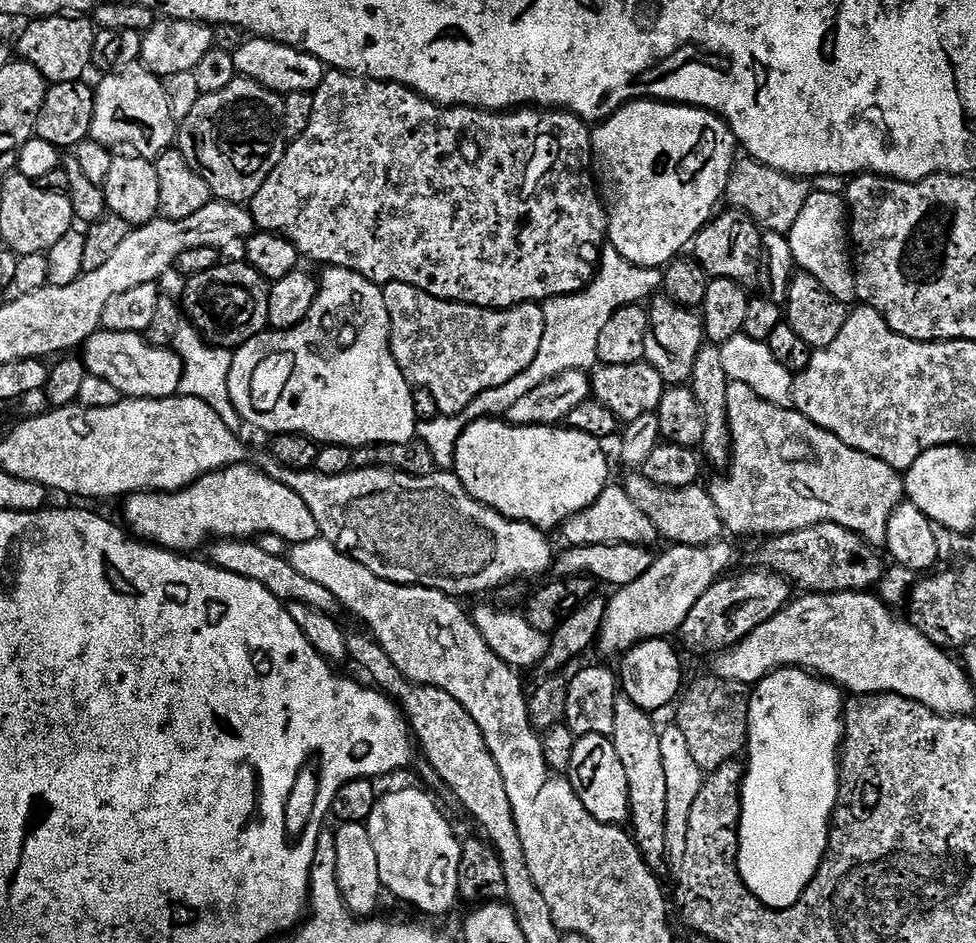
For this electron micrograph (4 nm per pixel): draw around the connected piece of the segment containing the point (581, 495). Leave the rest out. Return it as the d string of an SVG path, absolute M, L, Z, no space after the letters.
M504 418L474 422L456 443L456 477L478 502L541 530L559 529L608 487L605 445L567 426L518 426Z

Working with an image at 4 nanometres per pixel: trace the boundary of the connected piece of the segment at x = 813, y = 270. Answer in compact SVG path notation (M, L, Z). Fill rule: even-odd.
M813 191L806 198L806 206L802 206L802 214L798 214L798 222L786 233L793 251L795 267L800 272L808 272L830 293L838 302L845 306L856 300L856 273L854 271L854 256L850 251L850 229L848 227L848 206L843 195L835 191L822 194Z

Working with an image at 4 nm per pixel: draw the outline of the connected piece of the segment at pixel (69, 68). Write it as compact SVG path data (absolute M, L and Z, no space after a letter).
M61 14L32 18L25 24L28 25L20 32L20 52L18 48L18 56L23 63L38 69L49 85L85 79L84 71L93 67L92 55L97 33L91 19L76 14Z

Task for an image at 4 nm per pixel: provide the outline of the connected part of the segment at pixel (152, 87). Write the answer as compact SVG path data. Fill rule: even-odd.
M143 66L123 68L121 72L109 72L104 81L95 85L96 101L94 102L94 122L92 123L91 139L99 144L115 146L125 144L137 157L155 158L161 152L173 147L178 136L178 121L170 114L170 102L166 98L164 80Z

